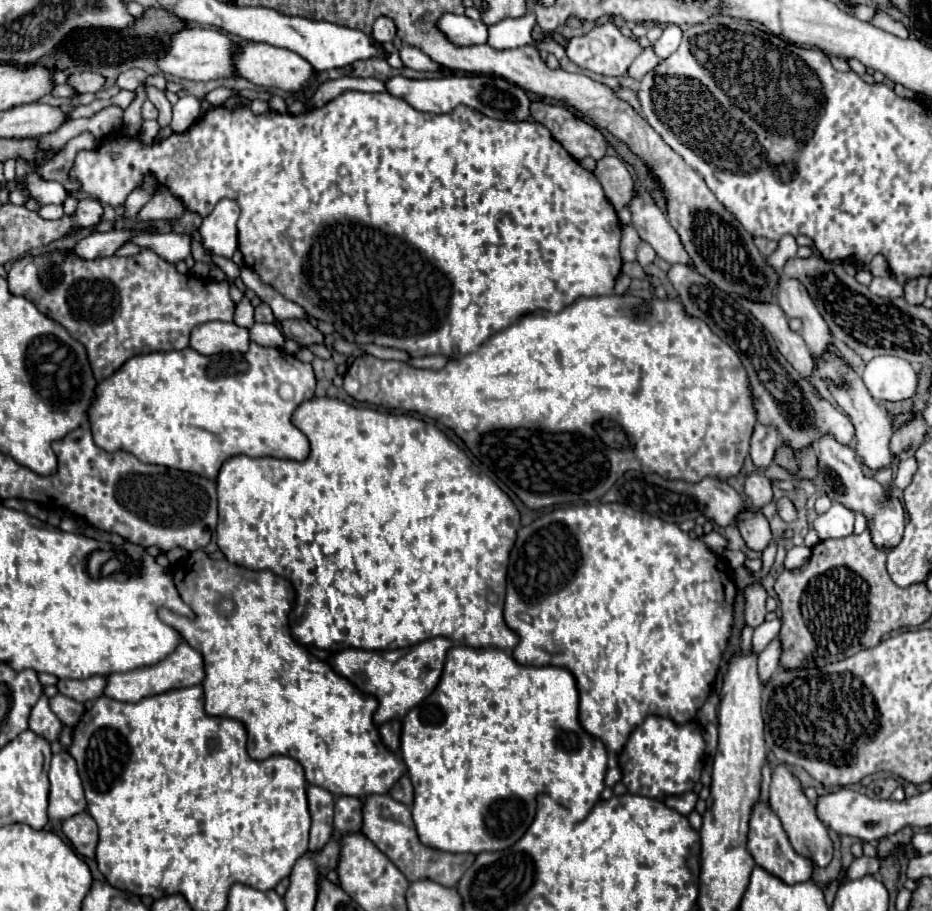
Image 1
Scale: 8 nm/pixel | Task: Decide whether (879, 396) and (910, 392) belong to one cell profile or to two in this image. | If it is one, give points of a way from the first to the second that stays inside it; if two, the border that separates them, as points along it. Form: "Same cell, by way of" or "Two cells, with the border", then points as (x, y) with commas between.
Same cell, by way of (894, 387)

